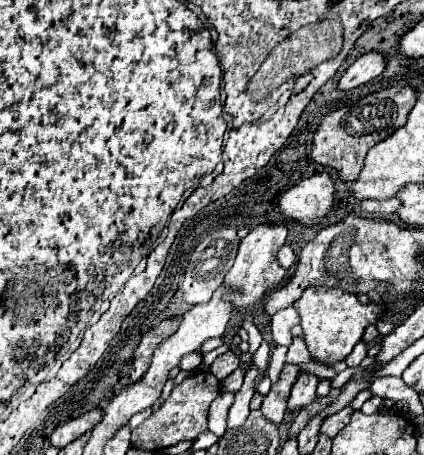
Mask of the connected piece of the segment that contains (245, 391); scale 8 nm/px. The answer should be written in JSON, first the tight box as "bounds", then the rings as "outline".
{"bounds":[227,363,257,429],"outline":[[[253,363],[251,369],[249,369],[249,373],[245,375],[243,387],[239,389],[235,401],[233,401],[231,409],[229,409],[227,429],[235,429],[239,423],[243,423],[243,421],[247,419],[247,415],[249,415],[249,401],[251,401],[251,397],[253,397],[253,381],[255,381],[255,377],[257,377],[257,367],[255,367],[255,363]]]}

